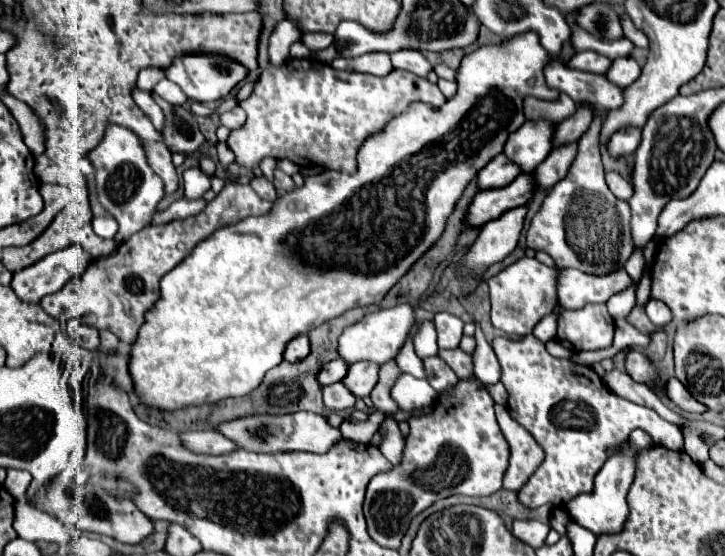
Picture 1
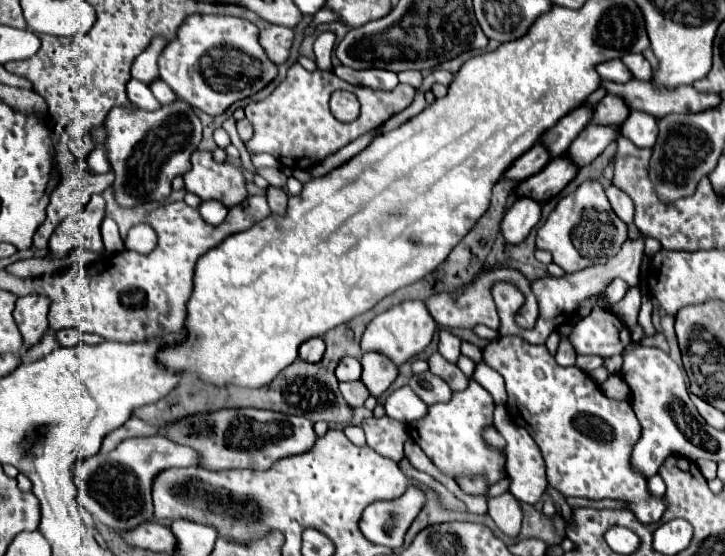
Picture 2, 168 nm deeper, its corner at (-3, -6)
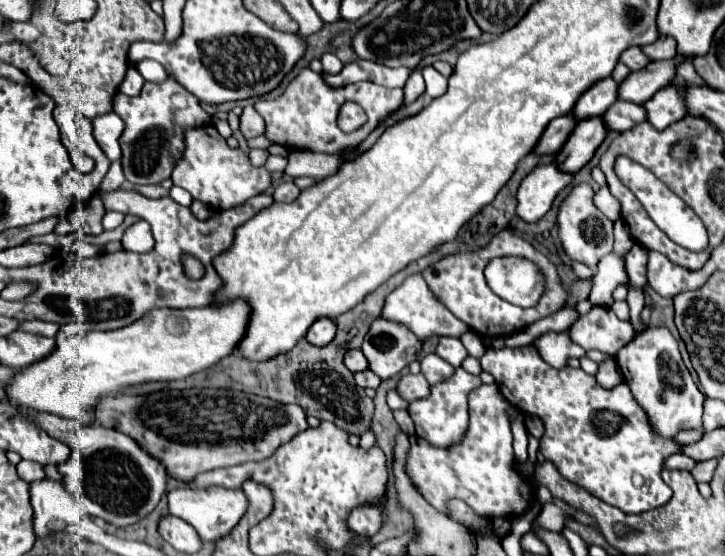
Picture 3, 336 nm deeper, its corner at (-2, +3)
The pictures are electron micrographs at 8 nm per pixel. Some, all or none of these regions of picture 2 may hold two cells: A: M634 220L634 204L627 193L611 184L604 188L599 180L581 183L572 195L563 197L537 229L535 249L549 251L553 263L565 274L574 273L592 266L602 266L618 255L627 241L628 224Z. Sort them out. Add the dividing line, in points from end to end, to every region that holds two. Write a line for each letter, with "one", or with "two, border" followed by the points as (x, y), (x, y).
A: two, border (606, 188), (605, 193), (610, 207), (627, 224)

